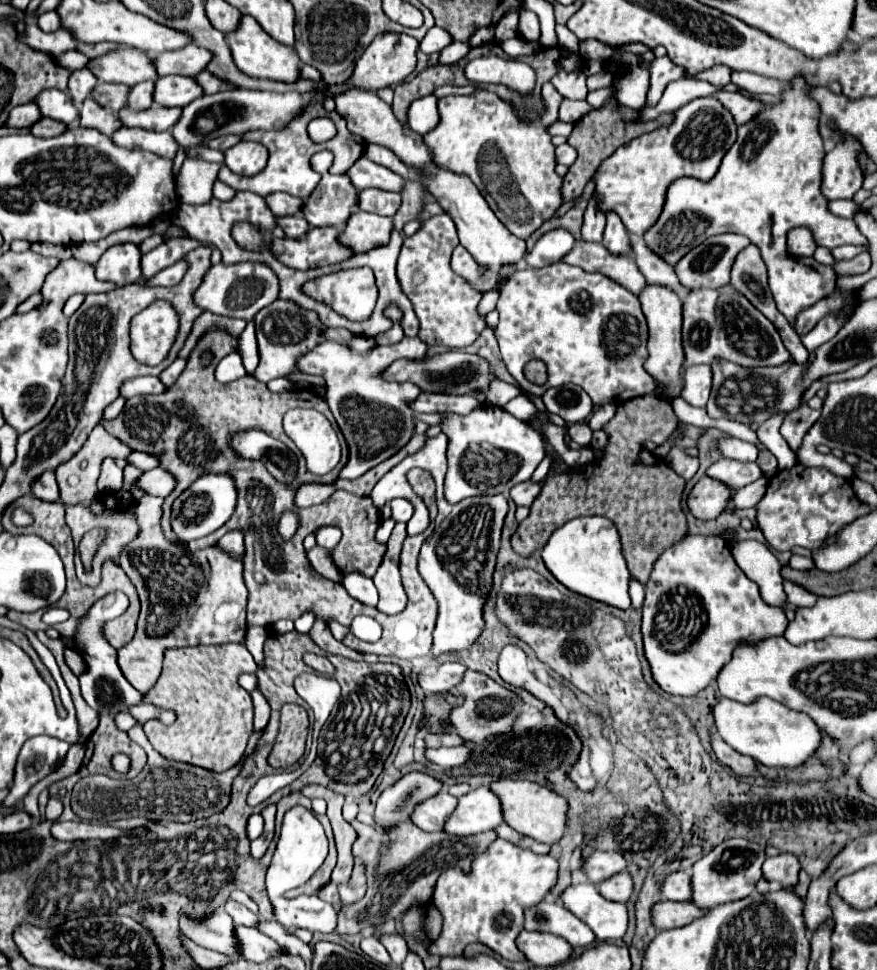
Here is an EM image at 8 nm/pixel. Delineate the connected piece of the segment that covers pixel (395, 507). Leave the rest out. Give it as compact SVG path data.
M393 499L389 503L389 507L391 507L391 517L397 523L407 523L411 519L411 515L413 515L413 507L405 499Z

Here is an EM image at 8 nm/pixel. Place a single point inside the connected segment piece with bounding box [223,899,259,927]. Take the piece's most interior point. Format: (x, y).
(241, 915)

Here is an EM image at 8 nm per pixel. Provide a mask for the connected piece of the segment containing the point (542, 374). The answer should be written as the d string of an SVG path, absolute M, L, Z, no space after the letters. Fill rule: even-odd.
M529 361L525 365L525 377L531 383L543 383L547 379L547 369L545 369L543 361Z

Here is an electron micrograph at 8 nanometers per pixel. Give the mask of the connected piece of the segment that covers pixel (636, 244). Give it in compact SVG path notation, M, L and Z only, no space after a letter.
M631 237L631 245L633 245L633 255L639 265L639 271L645 275L649 285L669 287L679 297L685 297L689 293L689 289L685 289L675 277L675 269L667 265L663 259L659 259L655 253L651 253L641 237Z

